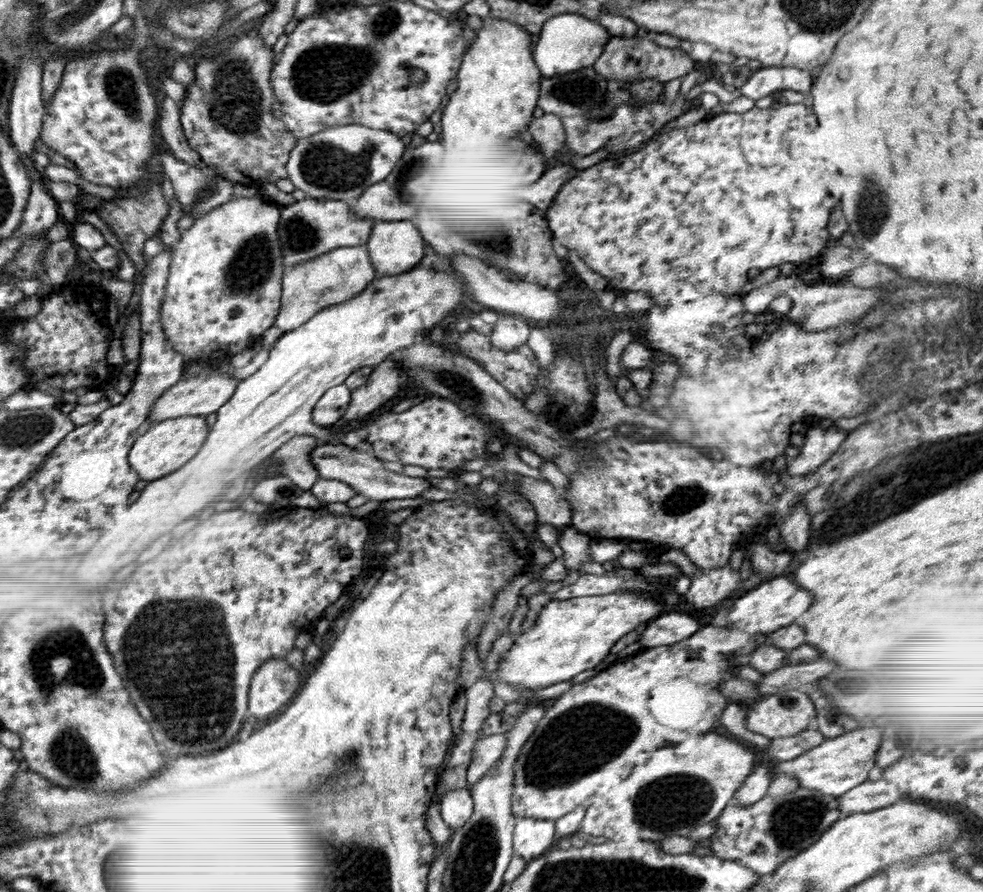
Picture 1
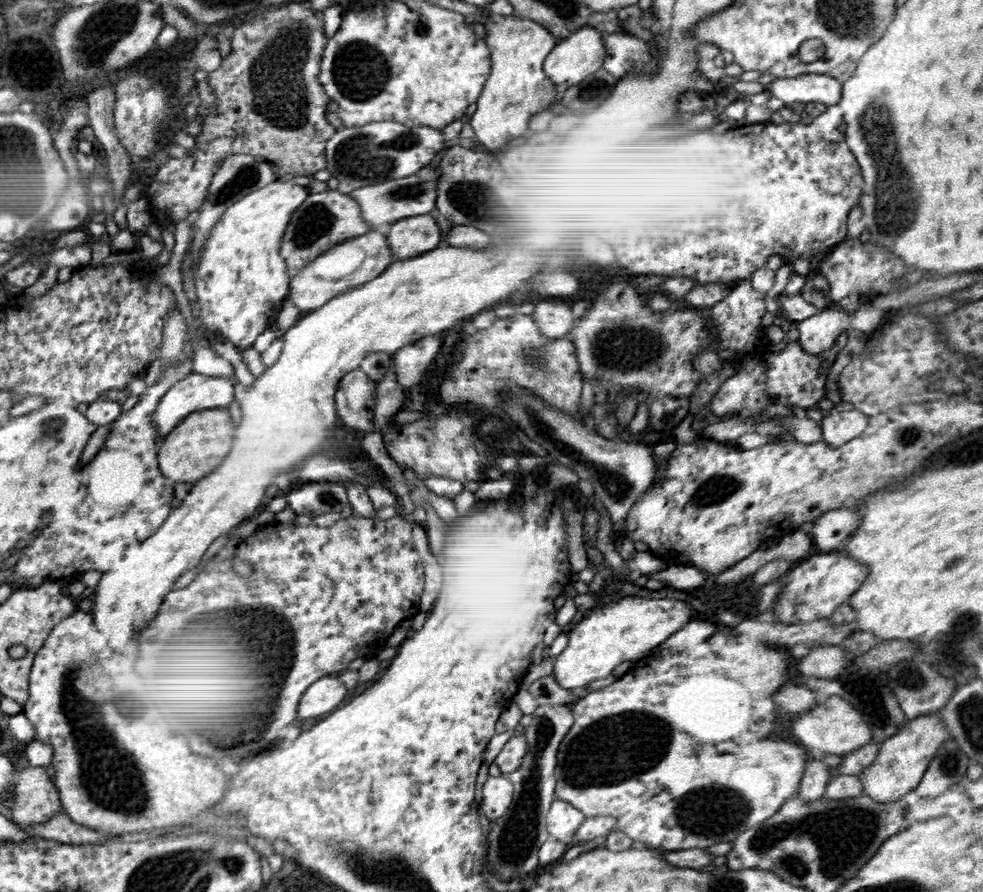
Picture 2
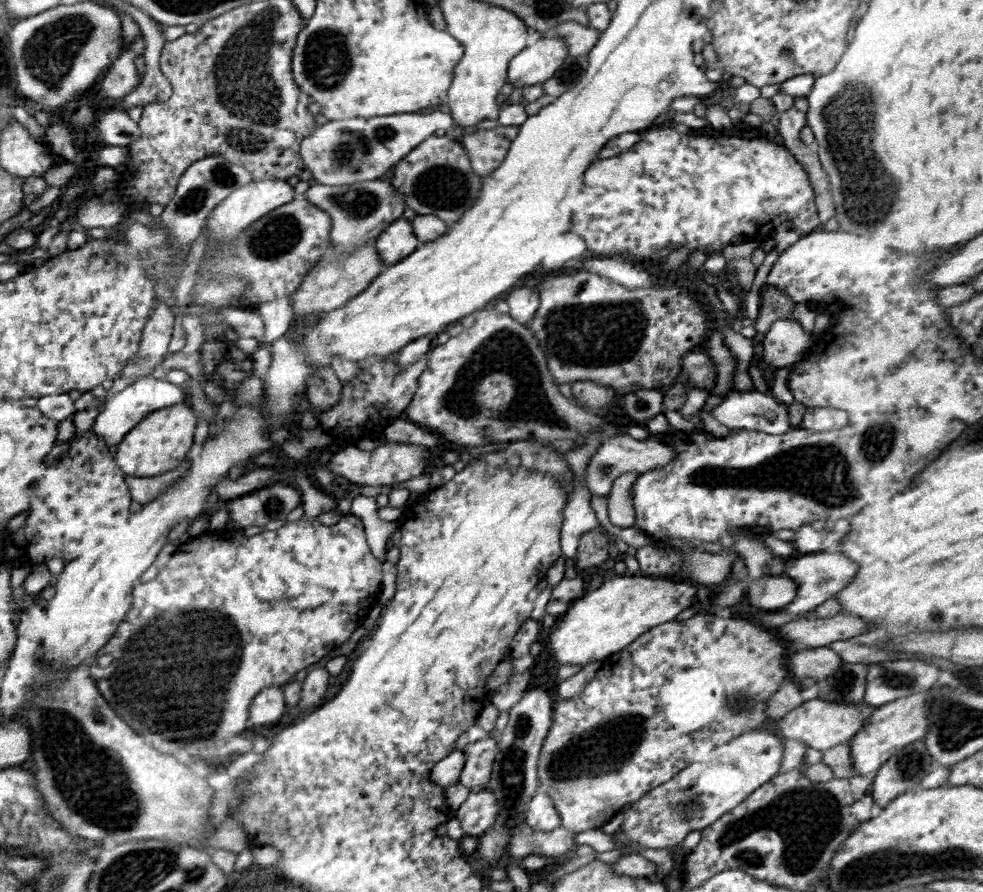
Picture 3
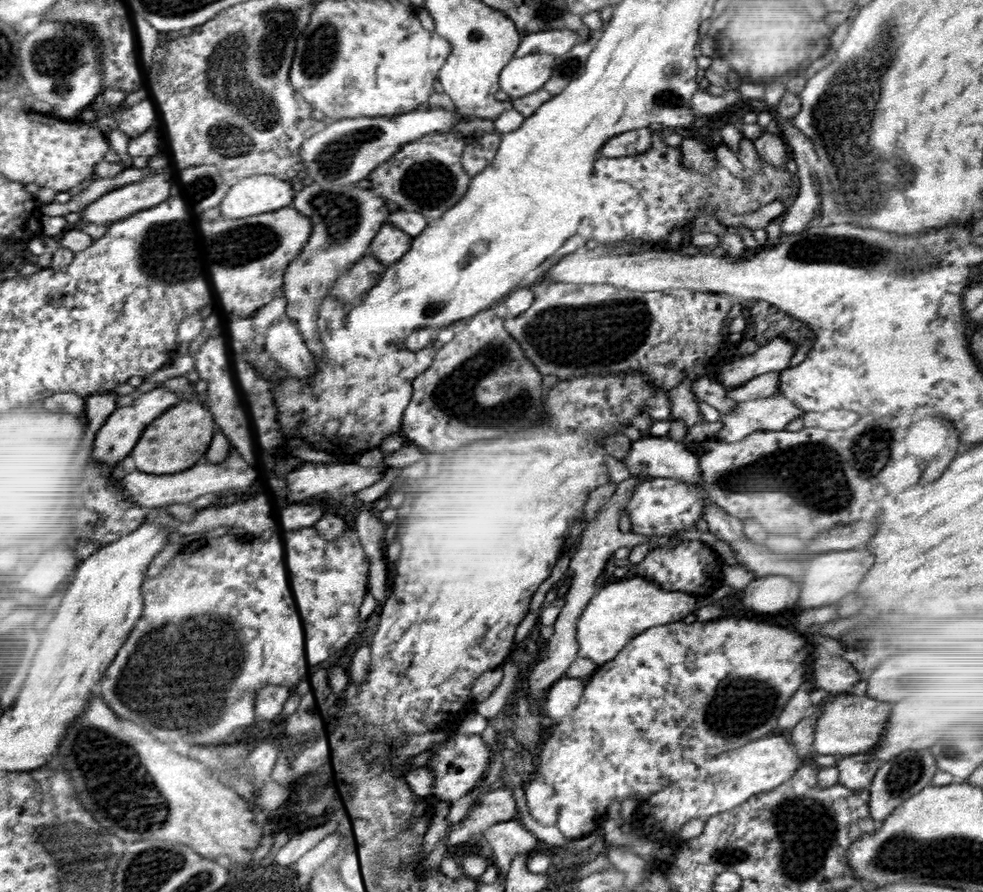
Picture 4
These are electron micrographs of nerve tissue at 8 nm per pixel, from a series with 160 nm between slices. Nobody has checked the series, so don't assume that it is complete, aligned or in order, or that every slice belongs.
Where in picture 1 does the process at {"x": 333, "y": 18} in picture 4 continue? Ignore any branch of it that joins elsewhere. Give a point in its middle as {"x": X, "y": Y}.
{"x": 342, "y": 66}

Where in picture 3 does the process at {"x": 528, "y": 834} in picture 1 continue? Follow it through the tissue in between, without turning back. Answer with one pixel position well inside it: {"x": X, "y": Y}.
{"x": 543, "y": 816}

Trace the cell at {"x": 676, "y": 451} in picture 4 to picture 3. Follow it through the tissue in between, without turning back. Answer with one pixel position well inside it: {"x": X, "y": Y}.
{"x": 617, "y": 455}

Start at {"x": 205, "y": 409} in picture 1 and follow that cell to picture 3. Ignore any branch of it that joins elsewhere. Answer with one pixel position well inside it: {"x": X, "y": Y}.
{"x": 144, "y": 396}

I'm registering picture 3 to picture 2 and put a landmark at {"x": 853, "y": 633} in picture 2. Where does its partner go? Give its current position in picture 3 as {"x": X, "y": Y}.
{"x": 821, "y": 632}

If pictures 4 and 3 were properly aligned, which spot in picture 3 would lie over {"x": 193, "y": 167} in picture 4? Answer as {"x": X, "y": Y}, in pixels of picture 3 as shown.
{"x": 209, "y": 163}

